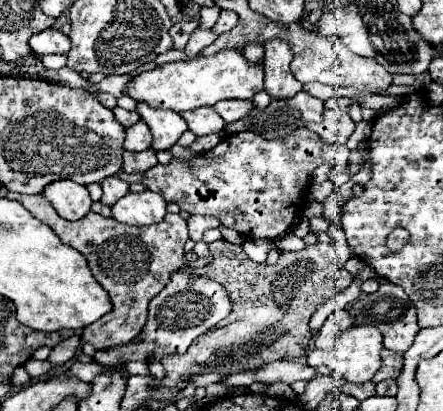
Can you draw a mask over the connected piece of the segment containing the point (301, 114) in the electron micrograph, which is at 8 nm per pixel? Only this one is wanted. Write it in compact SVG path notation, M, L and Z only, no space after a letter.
M297 92L297 96L285 100L271 100L263 110L253 106L253 112L247 116L249 130L265 138L283 138L307 122L321 120L323 102L307 92Z

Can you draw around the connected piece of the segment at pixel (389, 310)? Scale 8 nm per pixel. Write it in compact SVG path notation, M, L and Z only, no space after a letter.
M383 282L379 286L379 290L373 294L361 294L353 302L353 308L349 310L349 314L353 316L353 324L357 324L357 326L371 324L371 326L379 328L379 332L385 338L385 348L395 350L395 352L405 352L413 344L415 334L419 332L415 306L411 304L405 290L397 288L397 284L391 284L391 282Z

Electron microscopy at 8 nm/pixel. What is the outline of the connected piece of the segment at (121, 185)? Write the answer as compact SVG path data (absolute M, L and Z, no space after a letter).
M109 176L103 180L103 198L101 202L107 206L113 206L121 196L125 196L129 192L129 184L125 180L121 180L119 176Z

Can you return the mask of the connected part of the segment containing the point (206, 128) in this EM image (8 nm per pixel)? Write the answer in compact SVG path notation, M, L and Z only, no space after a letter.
M201 106L195 112L183 112L181 116L187 122L189 130L197 136L211 134L211 132L221 132L225 128L225 120L213 108Z

